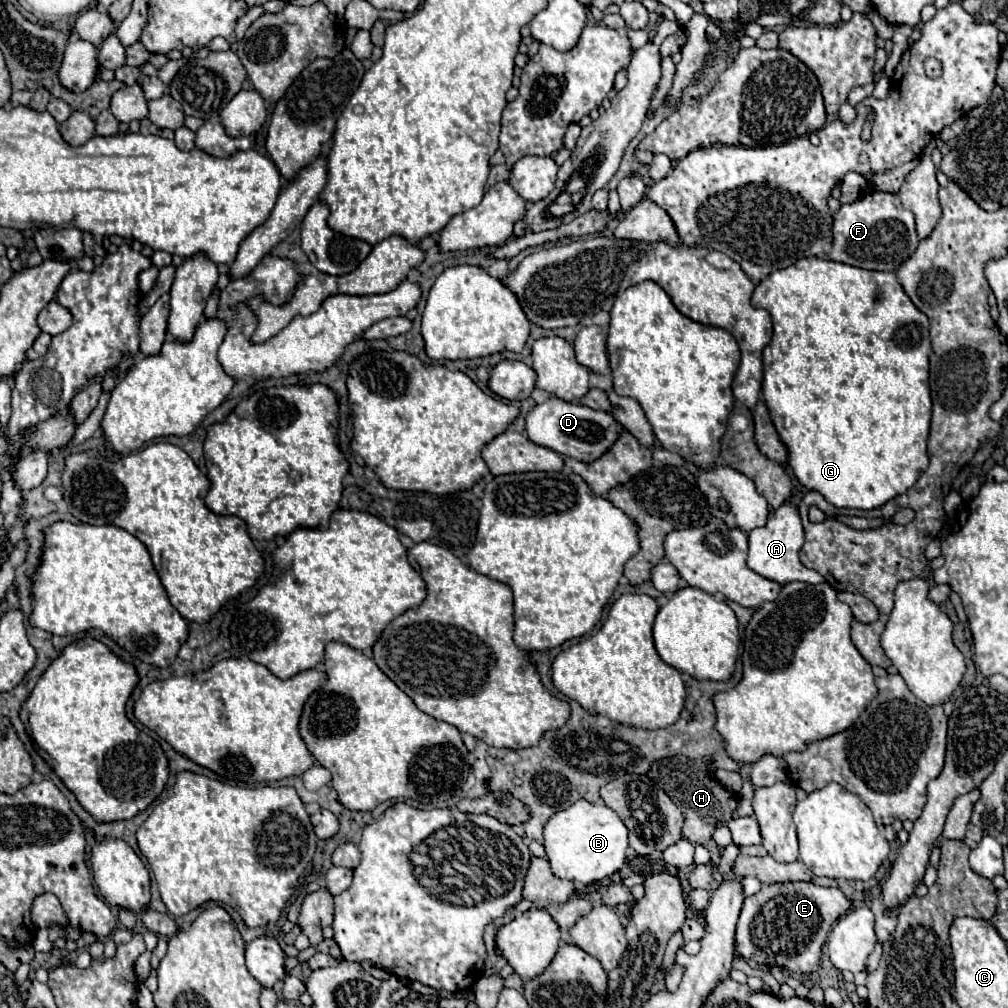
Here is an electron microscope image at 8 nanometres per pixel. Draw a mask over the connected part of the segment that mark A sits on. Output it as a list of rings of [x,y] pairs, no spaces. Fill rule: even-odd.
[[[786,500],[778,510],[770,512],[768,522],[760,528],[750,530],[750,550],[748,550],[748,566],[768,578],[774,580],[778,584],[788,584],[788,582],[808,582],[808,584],[822,584],[824,576],[820,576],[816,570],[806,568],[800,558],[798,552],[804,544],[804,528],[802,528],[802,520],[800,520],[800,512],[798,506],[792,504],[792,500]]]

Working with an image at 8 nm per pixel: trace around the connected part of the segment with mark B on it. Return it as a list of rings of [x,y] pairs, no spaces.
[[[578,800],[548,820],[544,828],[544,848],[550,860],[550,868],[558,878],[590,884],[612,876],[624,866],[628,850],[628,828],[606,804]]]

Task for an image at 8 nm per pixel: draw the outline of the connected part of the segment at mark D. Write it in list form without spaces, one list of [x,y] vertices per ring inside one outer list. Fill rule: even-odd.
[[[548,398],[544,404],[536,404],[526,416],[526,432],[534,444],[552,448],[562,456],[576,458],[580,462],[592,462],[600,458],[620,436],[624,426],[608,412],[592,410],[580,402],[566,402],[560,398]]]

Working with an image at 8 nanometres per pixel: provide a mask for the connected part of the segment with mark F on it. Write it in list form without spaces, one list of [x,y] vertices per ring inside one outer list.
[[[866,192],[860,200],[844,204],[840,212],[834,214],[832,244],[832,252],[828,254],[830,260],[866,270],[896,272],[902,262],[906,262],[914,254],[918,246],[914,216],[912,212],[902,208],[896,194]]]

